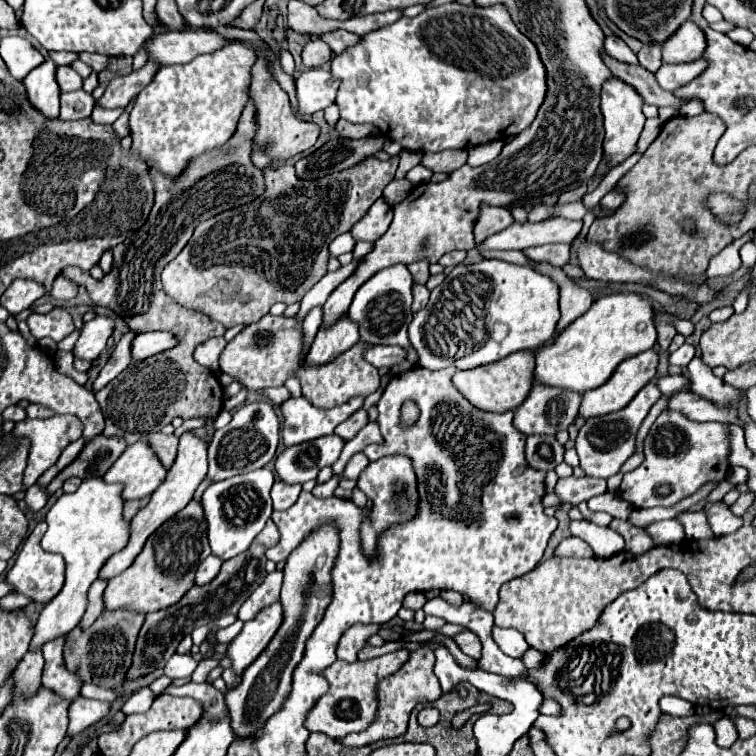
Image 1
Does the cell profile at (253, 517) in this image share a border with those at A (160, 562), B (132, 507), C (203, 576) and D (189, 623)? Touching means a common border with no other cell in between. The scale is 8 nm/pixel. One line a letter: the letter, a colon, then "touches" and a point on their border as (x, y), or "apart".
A: touches (207, 526)
B: apart
C: touches (217, 556)
D: touches (250, 544)

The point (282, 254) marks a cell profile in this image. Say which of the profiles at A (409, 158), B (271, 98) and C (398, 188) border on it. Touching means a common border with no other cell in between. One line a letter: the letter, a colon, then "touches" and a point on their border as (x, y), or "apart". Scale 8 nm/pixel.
A: touches (397, 167)
B: touches (268, 155)
C: touches (385, 186)

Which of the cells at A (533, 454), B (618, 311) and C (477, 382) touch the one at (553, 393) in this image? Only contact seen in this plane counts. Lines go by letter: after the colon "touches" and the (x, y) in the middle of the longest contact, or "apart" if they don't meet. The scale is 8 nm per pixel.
A: touches (541, 434)
B: touches (558, 387)
C: touches (526, 396)

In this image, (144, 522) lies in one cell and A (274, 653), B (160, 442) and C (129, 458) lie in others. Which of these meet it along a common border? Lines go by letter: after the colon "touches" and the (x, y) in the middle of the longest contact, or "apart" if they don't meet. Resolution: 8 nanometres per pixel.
A: apart
B: touches (176, 454)
C: touches (159, 485)

